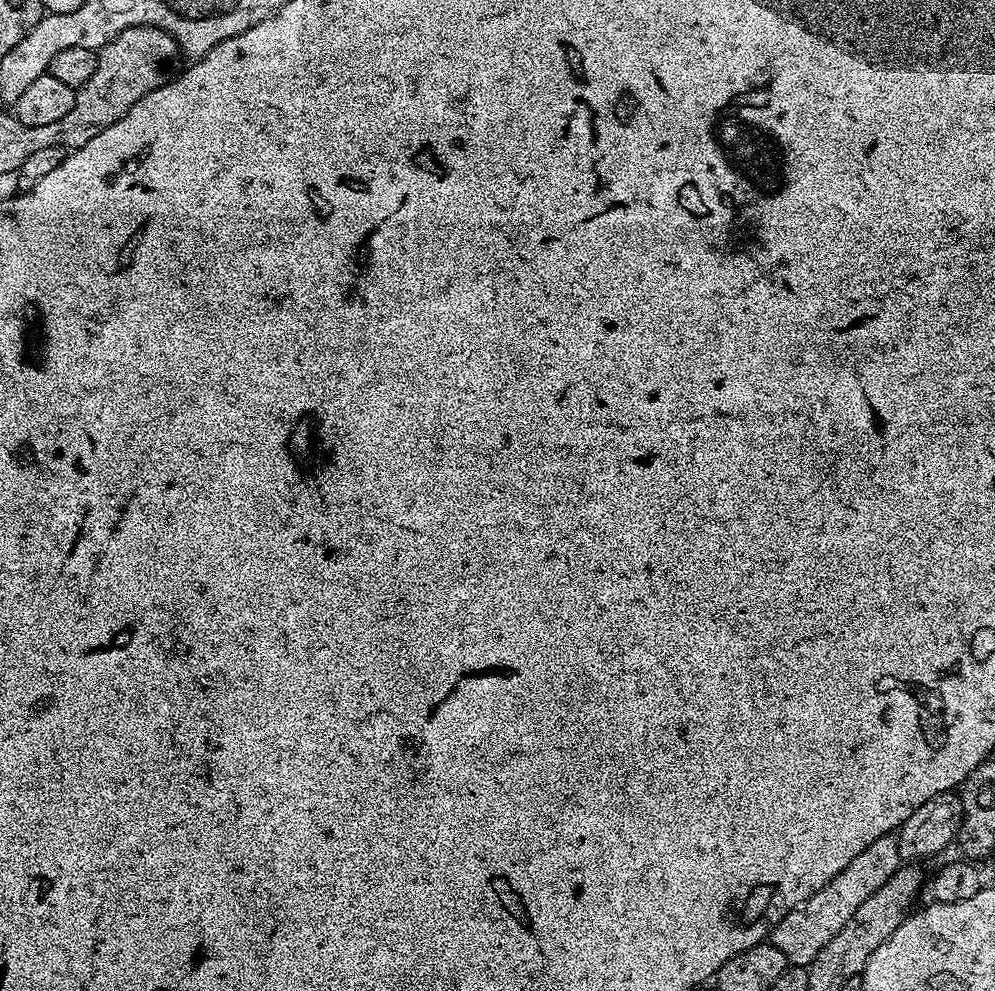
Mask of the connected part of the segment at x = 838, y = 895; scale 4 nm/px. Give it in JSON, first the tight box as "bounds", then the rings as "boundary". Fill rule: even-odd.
{"bounds":[771,835,901,968],"boundary":[[[895,835],[878,838],[878,842],[866,846],[866,850],[862,850],[862,854],[858,854],[858,858],[850,862],[850,866],[830,878],[830,882],[826,882],[826,886],[822,886],[818,894],[806,898],[806,902],[802,902],[797,908],[791,908],[772,928],[771,944],[782,950],[789,965],[807,968],[818,956],[818,950],[822,950],[822,946],[826,946],[826,942],[830,942],[830,938],[834,938],[834,934],[838,934],[838,930],[842,930],[842,926],[850,922],[854,910],[858,910],[858,906],[862,906],[862,902],[866,902],[866,898],[870,898],[874,890],[881,888],[886,878],[890,878],[901,866]]]}

